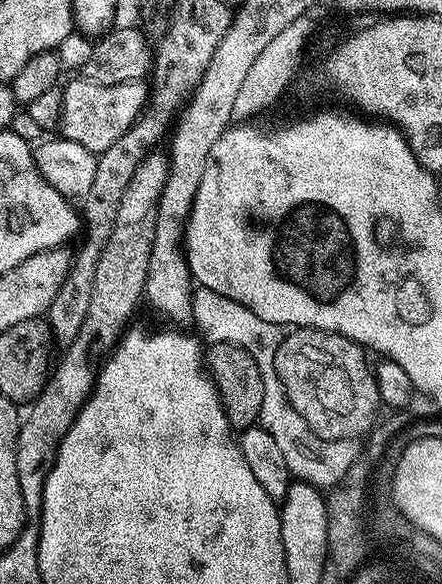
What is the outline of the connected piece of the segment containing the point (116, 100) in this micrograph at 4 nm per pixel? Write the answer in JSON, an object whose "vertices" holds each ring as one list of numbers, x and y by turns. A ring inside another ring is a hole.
{"vertices":[[74,76,67,86,61,87,62,111,58,117,57,129,70,142,79,142,83,151,97,156,109,148,132,128,132,124,146,109,148,86,145,81,125,82,124,84,92,84,86,78]]}

